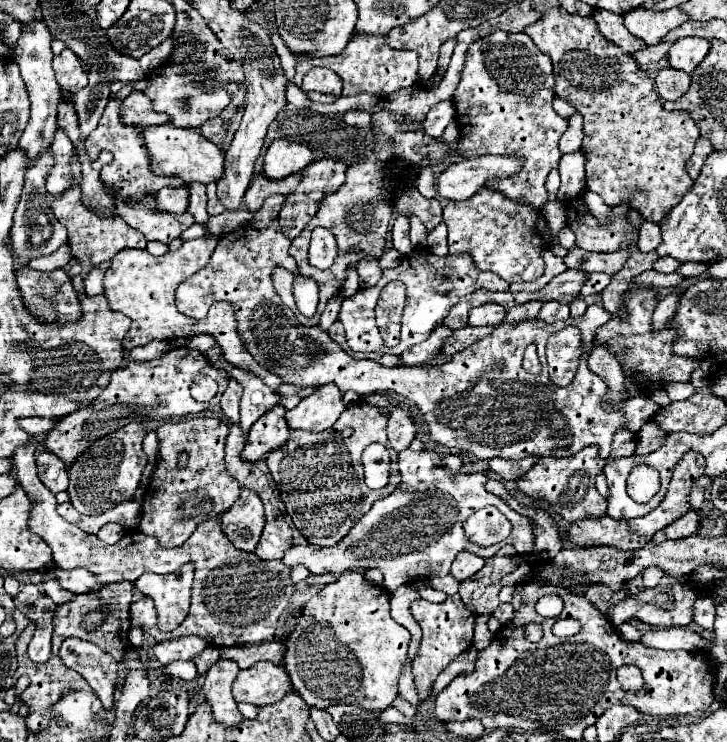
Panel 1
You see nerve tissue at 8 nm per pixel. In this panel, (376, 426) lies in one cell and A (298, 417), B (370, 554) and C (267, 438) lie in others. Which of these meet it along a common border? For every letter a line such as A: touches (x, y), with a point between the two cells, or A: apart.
A: touches (322, 430)
B: touches (361, 517)
C: touches (280, 446)

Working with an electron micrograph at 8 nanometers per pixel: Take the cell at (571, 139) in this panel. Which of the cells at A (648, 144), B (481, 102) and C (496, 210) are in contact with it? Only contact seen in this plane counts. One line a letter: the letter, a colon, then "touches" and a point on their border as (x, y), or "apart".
A: touches (582, 128)
B: touches (561, 136)
C: apart

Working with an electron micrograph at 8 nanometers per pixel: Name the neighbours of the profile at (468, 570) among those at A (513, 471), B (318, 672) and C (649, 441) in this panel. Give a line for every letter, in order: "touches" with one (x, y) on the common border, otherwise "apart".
A: apart
B: apart
C: apart

